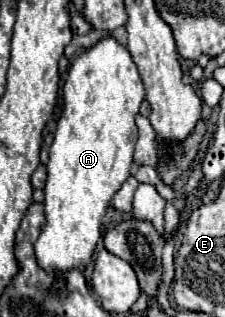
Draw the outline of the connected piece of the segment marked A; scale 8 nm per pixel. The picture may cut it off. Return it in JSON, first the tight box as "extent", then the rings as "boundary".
{"extent":[34,34,144,290],"boundary":[[[108,34],[72,62],[62,94],[64,94],[64,110],[58,120],[58,128],[54,132],[54,142],[50,146],[48,180],[44,186],[46,226],[34,244],[38,264],[56,278],[54,280],[56,290],[64,286],[64,280],[58,278],[58,272],[54,270],[72,270],[86,266],[86,262],[90,260],[96,248],[96,242],[102,238],[100,234],[102,216],[108,204],[112,202],[116,190],[130,176],[130,166],[134,162],[132,154],[136,146],[134,118],[138,116],[140,104],[144,100],[144,82],[128,48],[122,42],[118,42],[112,34]]]}

